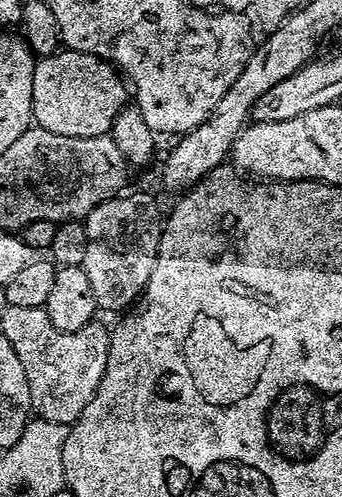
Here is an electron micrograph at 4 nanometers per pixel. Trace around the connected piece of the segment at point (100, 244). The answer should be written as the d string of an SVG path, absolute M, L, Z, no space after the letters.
M146 192L126 195L113 196L84 217L88 251L84 253L82 268L88 274L88 282L92 282L92 294L103 313L125 313L148 286L158 261L163 213L158 213L157 202Z

